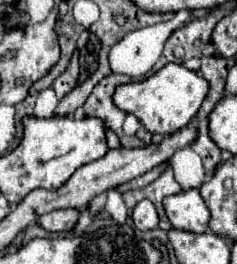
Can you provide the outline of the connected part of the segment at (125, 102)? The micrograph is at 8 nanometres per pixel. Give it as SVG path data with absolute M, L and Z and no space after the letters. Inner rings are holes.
M167 63L165 67L161 67L143 81L119 85L115 89L113 101L121 111L135 115L149 133L171 135L191 123L191 119L197 115L207 95L207 89L209 89L207 81L199 77L195 71L189 71L179 63Z

